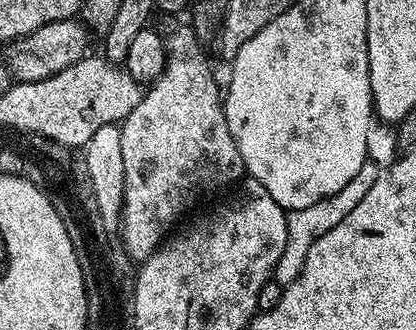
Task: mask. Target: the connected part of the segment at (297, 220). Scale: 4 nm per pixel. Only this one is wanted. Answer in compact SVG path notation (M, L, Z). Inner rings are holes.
M389 124L370 126L367 132L368 160L363 164L363 168L359 168L359 172L355 172L355 176L351 180L347 180L347 185L339 188L339 192L335 192L331 197L324 198L322 202L311 204L311 208L288 211L287 248L283 248L283 256L279 258L279 264L273 270L272 279L283 287L290 286L299 276L299 272L303 272L303 264L307 261L307 254L311 252L311 244L315 244L315 240L319 240L319 236L331 232L331 228L335 228L335 224L340 224L353 211L355 204L359 204L359 200L363 200L363 196L367 196L367 192L371 192L371 184L375 184L375 180L381 175L382 168L396 162L398 157L399 147L394 127Z

